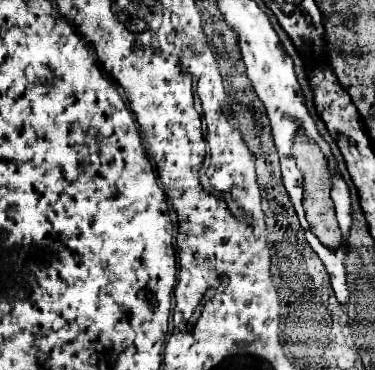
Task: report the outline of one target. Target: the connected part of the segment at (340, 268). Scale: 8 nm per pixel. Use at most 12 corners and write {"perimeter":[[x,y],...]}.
{"perimeter":[[310,231],[306,241],[322,259],[338,301],[348,305],[350,289],[344,249],[326,249]]}

